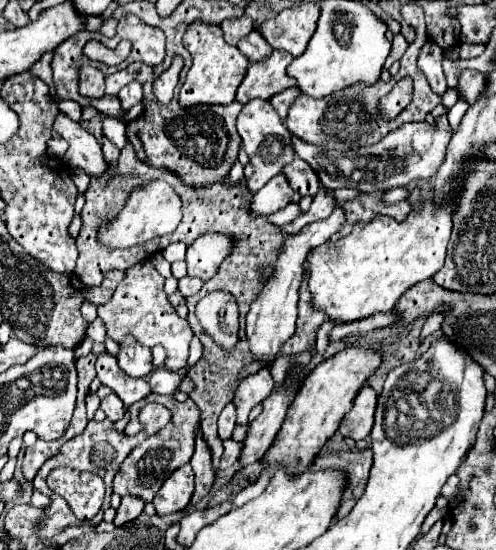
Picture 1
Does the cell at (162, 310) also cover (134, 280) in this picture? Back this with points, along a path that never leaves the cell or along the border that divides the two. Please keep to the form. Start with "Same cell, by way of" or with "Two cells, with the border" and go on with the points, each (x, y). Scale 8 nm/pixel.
Same cell, by way of (146, 299)

